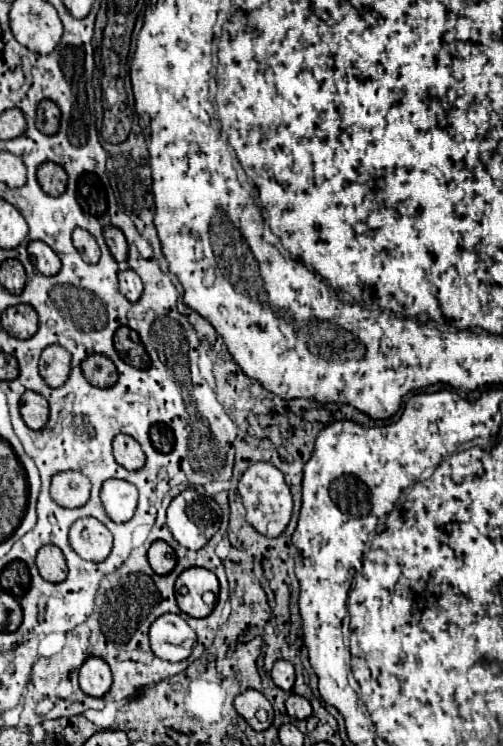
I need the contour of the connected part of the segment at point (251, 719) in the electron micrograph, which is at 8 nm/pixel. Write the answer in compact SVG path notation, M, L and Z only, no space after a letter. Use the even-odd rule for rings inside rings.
M248 688L244 692L240 692L234 698L234 708L236 712L254 728L254 730L266 730L272 724L274 718L274 710L270 706L270 702L254 688ZM258 710L266 712L266 718L258 718Z

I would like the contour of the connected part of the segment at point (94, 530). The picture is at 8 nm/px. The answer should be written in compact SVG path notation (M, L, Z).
M92 516L76 520L70 528L68 538L74 552L84 560L102 562L112 550L110 530L102 522L94 520Z

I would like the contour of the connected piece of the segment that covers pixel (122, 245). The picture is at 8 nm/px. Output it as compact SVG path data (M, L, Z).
M104 226L104 240L108 250L112 252L112 256L116 258L116 262L126 260L126 238L122 234L122 230L118 230L116 226Z

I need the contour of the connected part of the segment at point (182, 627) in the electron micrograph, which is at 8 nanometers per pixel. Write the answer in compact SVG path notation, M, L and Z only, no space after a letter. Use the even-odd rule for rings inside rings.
M162 614L150 626L152 652L162 660L186 660L194 644L194 630L178 614Z

